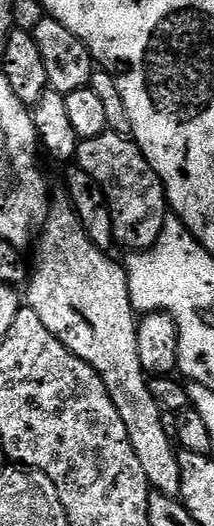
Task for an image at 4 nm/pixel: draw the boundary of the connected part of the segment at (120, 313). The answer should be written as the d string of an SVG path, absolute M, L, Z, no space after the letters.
M68 202L62 204L54 203L48 209L47 215L44 217L43 223L39 228L37 240L37 253L33 256L33 272L28 273L27 285L29 284L29 300L27 296L27 307L35 310L35 314L39 314L39 322L43 322L43 326L47 326L47 330L51 330L51 334L55 334L55 338L59 338L59 342L63 342L63 346L67 346L67 350L74 352L83 362L87 362L99 374L99 378L103 382L103 386L107 386L107 390L111 394L111 398L115 402L115 406L119 410L119 418L123 418L123 426L127 426L127 434L131 446L135 450L135 458L139 458L139 466L143 466L143 474L149 479L150 489L156 490L162 496L171 496L174 498L181 495L181 483L179 482L179 462L177 461L178 449L175 447L174 441L171 439L171 432L161 425L161 416L163 410L155 402L155 398L151 398L151 392L147 383L147 377L143 366L139 362L139 346L137 345L137 321L138 313L133 310L133 303L129 297L129 279L125 273L124 267L120 263L117 264L109 257L110 253L106 249L95 246L95 242L91 242L89 235L83 230L83 226L79 222L79 218L73 213L73 205Z

